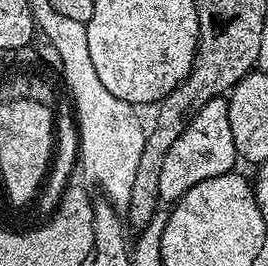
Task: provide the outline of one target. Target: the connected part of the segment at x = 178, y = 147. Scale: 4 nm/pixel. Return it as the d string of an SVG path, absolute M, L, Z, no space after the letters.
M216 96L193 121L175 138L175 146L167 150L167 158L163 158L163 171L159 173L159 194L162 201L175 202L191 186L199 186L199 182L207 182L207 178L219 178L219 174L227 174L238 167L239 157L235 150L235 138L231 138L231 118L229 102L225 96Z

